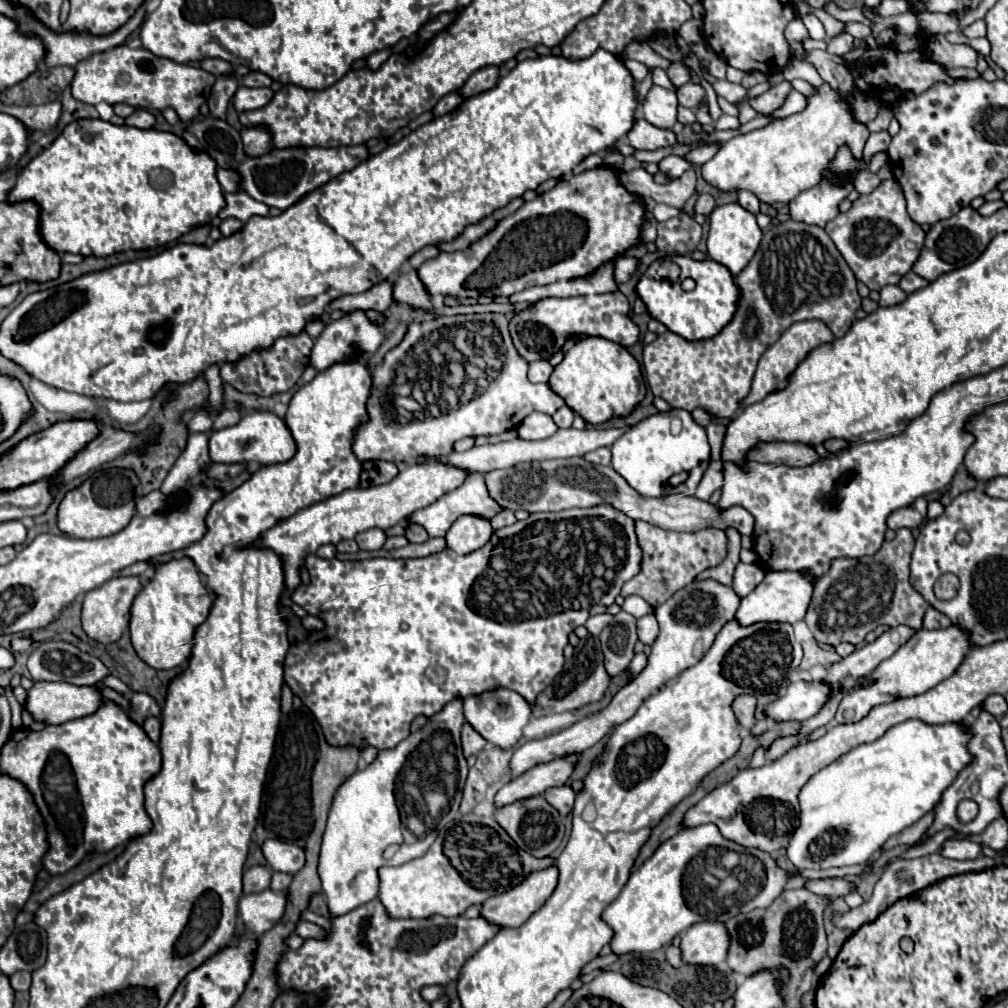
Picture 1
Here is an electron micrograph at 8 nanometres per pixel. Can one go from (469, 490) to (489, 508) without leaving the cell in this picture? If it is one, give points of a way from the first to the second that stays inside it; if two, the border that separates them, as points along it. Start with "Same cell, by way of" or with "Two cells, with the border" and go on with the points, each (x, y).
Same cell, by way of (477, 502)

